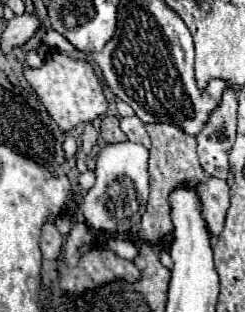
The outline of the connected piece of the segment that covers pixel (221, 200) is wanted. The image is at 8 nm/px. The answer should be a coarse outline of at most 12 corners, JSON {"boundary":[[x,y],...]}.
{"boundary":[[209,177],[199,185],[203,217],[219,235],[229,209],[229,187]]}

